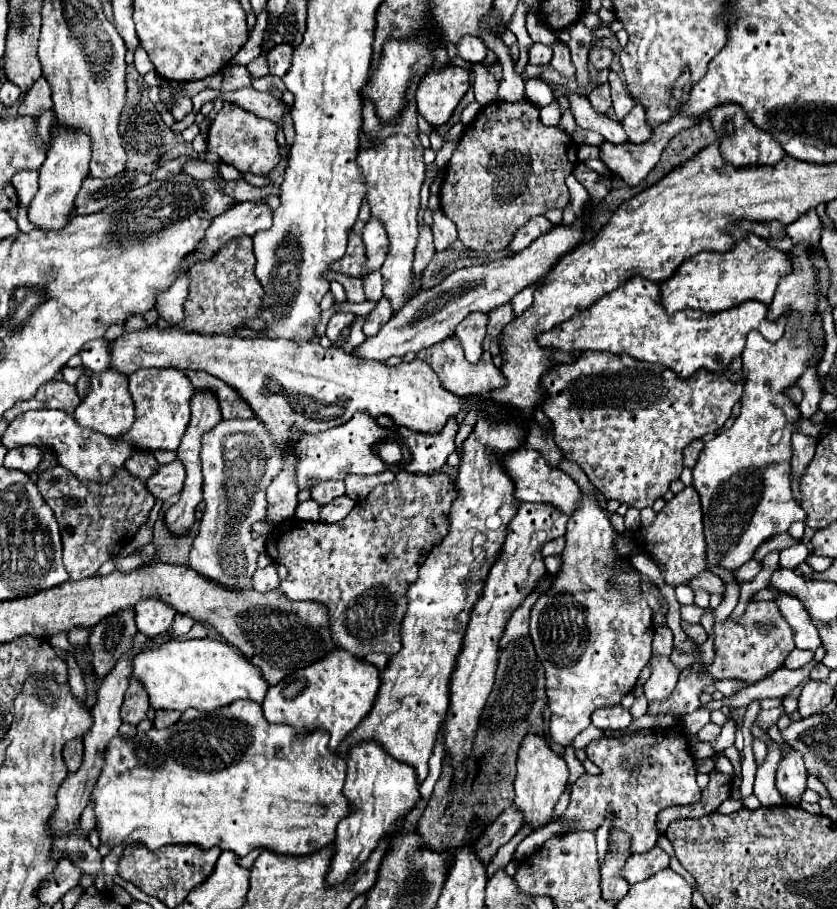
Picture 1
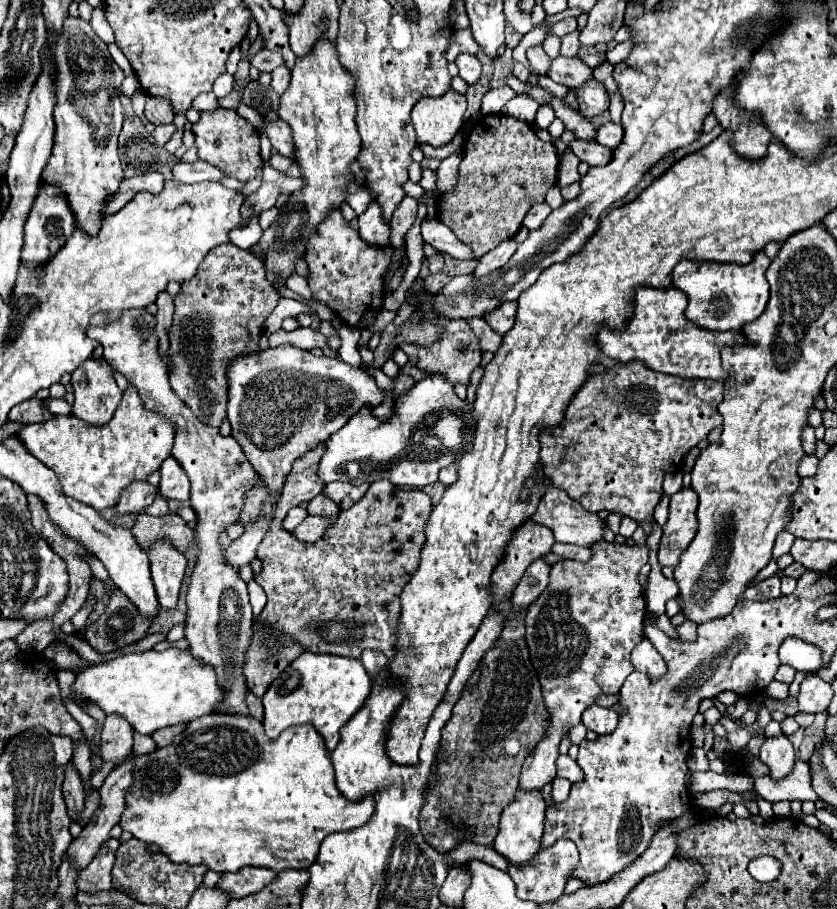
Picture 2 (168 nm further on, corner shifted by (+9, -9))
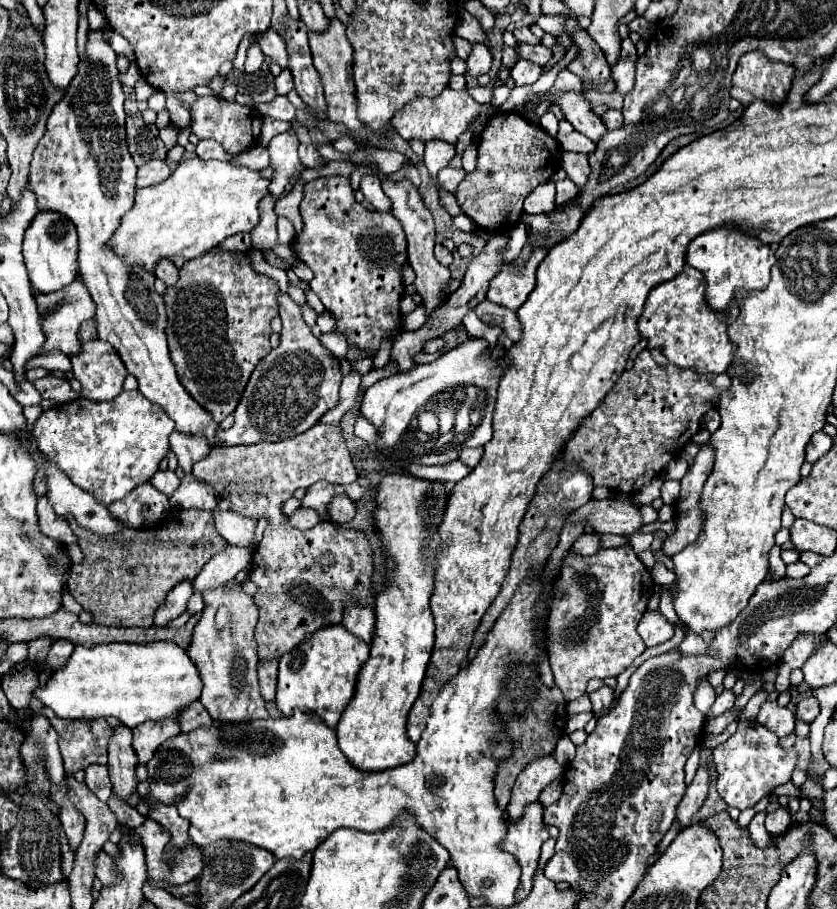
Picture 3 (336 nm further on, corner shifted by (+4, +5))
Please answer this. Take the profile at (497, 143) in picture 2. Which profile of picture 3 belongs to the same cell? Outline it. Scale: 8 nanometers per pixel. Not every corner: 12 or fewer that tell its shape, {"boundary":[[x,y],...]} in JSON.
{"boundary":[[510,110],[488,118],[458,206],[508,234],[560,168],[560,144]]}

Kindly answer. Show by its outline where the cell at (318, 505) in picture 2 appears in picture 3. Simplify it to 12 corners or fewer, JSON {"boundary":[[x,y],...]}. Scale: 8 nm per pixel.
{"boundary":[[334,496],[328,504],[328,520],[346,524],[356,514],[350,498]]}

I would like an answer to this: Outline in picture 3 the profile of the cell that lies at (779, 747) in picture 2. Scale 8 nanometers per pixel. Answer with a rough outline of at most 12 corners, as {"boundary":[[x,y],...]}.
{"boundary":[[764,702],[758,718],[778,738],[794,732],[794,712]]}

